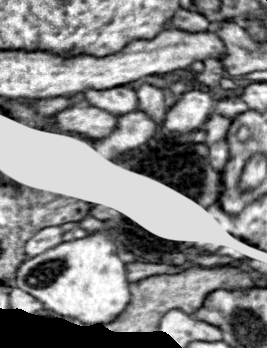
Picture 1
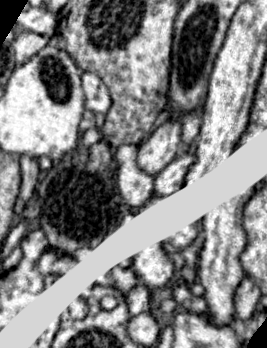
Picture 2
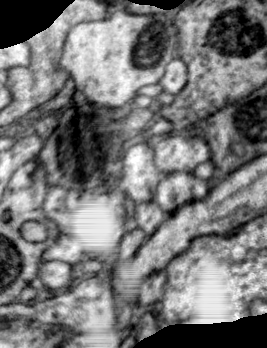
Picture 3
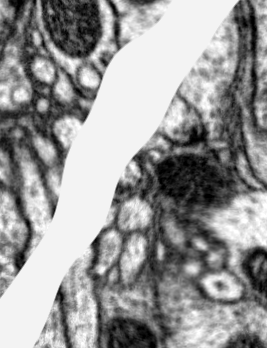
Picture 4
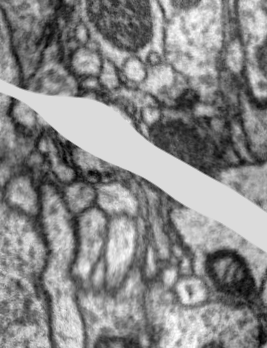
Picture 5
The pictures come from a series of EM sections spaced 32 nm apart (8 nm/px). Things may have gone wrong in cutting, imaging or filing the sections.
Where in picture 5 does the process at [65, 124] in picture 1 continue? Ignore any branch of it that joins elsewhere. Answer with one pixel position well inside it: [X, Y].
[121, 238]

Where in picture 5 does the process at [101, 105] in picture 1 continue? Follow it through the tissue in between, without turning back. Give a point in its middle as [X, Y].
[92, 228]

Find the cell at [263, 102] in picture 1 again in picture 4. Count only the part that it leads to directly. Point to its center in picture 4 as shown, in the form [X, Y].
[44, 70]

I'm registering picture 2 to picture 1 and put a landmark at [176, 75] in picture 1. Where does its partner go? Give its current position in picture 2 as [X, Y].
[193, 265]

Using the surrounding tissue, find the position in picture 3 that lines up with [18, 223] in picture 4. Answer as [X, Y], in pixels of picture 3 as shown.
[193, 248]

